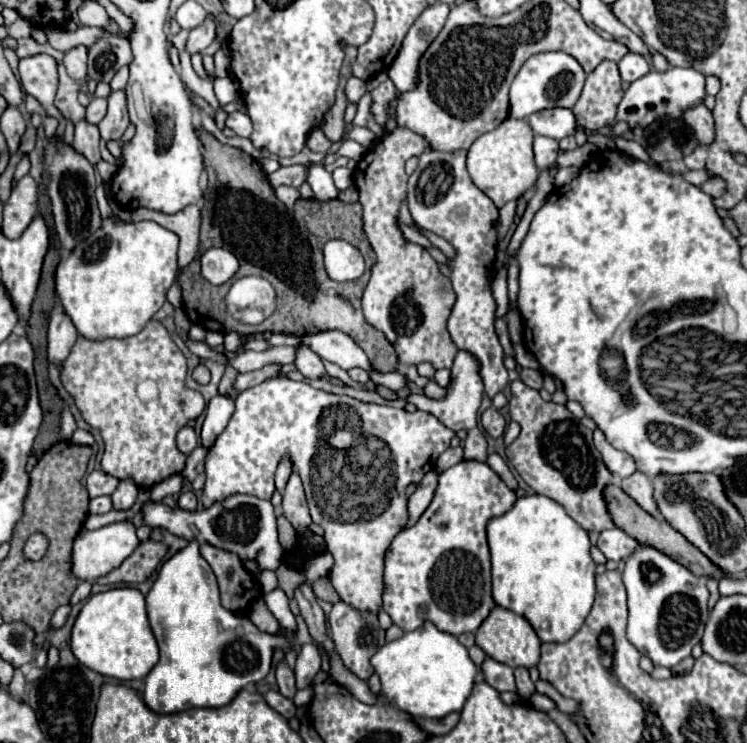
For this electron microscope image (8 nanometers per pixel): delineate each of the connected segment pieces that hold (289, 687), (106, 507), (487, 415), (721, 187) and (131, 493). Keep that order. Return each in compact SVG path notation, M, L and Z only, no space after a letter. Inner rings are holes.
M285 662L277 664L277 684L279 684L279 692L285 698L293 698L295 696L295 692L297 692L297 688L295 688L295 674L293 674L293 670Z
M97 496L89 502L90 514L105 514L111 510L111 498L109 496Z
M491 406L491 408L487 408L487 410L483 412L481 424L483 424L483 428L485 428L485 432L487 432L489 436L499 438L499 436L503 436L507 422L505 422L505 418L501 416L501 412Z
M711 178L711 180L707 180L703 186L701 186L705 192L709 192L711 196L721 196L721 194L725 194L725 190L727 190L727 184L725 184L725 180L723 178Z
M121 480L113 498L113 510L129 510L137 502L137 488L131 484L131 480Z

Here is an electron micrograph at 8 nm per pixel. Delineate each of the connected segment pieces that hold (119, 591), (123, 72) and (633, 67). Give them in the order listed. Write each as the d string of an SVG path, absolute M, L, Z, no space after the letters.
M113 588L93 594L75 620L71 650L83 666L101 676L117 680L145 678L159 660L157 640L145 612L145 596L137 588Z
M121 68L121 70L113 76L113 80L109 82L109 84L111 84L111 90L113 90L113 92L115 92L115 90L123 90L125 84L127 84L127 78L129 78L129 68Z
M629 52L619 60L619 72L625 82L635 82L637 78L645 76L649 70L651 70L649 62L643 60L643 56L639 56L639 54Z

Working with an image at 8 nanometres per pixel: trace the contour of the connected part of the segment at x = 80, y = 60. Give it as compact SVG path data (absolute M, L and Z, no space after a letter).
M77 46L65 54L65 68L69 76L77 82L87 78L87 48Z

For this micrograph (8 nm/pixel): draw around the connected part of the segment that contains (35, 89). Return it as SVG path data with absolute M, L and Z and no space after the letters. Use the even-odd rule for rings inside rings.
M37 54L31 58L19 60L19 78L21 86L27 94L39 100L39 104L63 124L57 108L53 106L53 98L57 92L57 62L47 54Z

